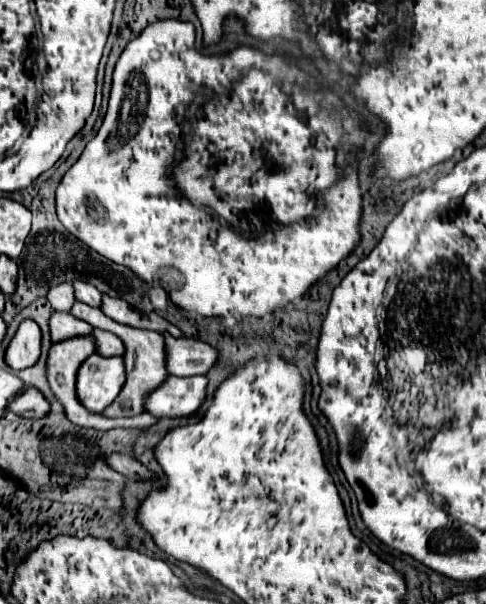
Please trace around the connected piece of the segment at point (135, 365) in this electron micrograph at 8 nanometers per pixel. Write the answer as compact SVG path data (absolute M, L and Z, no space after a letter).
M75 302L71 314L79 320L89 322L93 328L105 328L109 332L113 332L115 336L119 336L125 342L125 366L127 366L127 382L121 390L121 394L117 396L117 400L113 402L113 406L109 406L103 416L107 418L123 418L123 416L137 416L141 412L145 412L145 398L147 394L151 394L153 390L157 390L159 386L163 386L163 382L169 378L167 372L167 352L165 352L165 338L161 338L161 334L153 334L151 330L133 330L131 326L121 326L119 322L113 322L111 318L107 318L101 310L93 310L91 306L85 306L83 302Z

